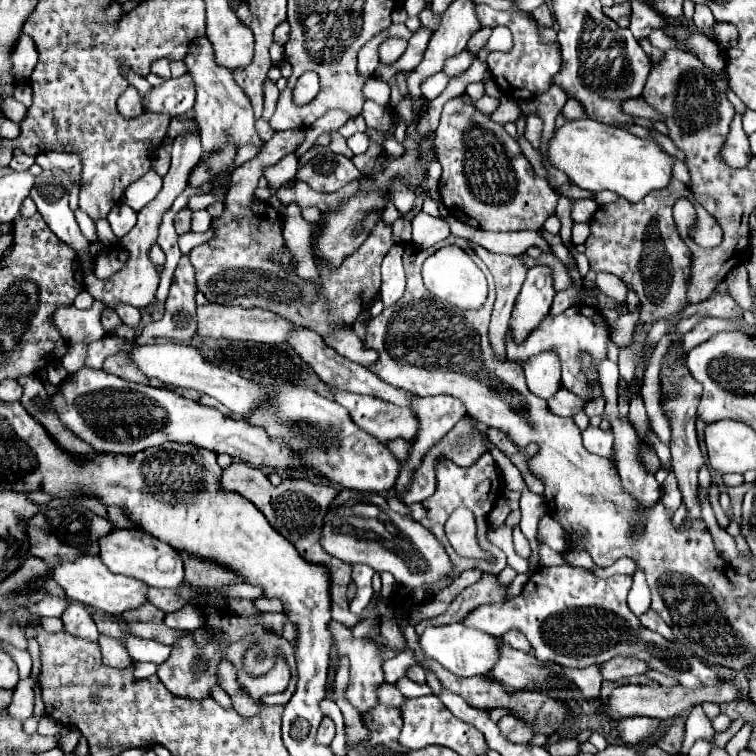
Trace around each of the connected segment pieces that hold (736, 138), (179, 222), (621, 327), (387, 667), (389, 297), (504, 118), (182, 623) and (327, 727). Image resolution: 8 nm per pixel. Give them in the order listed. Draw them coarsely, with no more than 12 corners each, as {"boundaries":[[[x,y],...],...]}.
{"boundaries":[[[734,114],[720,156],[742,168],[752,158],[742,114]],[[182,208],[174,220],[176,234],[190,232],[190,208]],[[640,304],[634,313],[623,314],[610,327],[618,348],[632,344],[639,321]],[[408,650],[382,664],[386,684],[396,684],[414,666]],[[402,244],[381,264],[380,296],[392,306],[404,294]],[[502,96],[490,118],[506,124],[522,116],[518,102]],[[194,606],[164,618],[168,628],[194,632],[202,626],[202,612]],[[324,718],[316,744],[330,746],[334,740],[334,722]]]}

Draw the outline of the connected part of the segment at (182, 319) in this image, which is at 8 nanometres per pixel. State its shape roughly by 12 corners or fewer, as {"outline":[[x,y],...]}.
{"outline":[[180,258],[160,322],[142,330],[150,338],[190,340],[196,334],[196,280]]}

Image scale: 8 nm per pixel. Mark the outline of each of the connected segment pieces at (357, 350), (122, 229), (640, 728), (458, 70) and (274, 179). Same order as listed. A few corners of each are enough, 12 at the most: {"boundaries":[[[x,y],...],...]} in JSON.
{"boundaries":[[[350,328],[324,336],[340,356],[370,366],[378,354],[364,348]],[[116,204],[108,214],[116,238],[134,228],[136,212]],[[624,718],[618,730],[626,744],[648,738],[654,718]],[[468,50],[446,60],[444,72],[448,78],[456,78],[472,64]],[[288,154],[278,164],[264,168],[262,174],[272,190],[292,180],[298,160]]]}

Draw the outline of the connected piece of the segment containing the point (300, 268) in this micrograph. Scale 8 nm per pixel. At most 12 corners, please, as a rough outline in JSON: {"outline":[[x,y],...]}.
{"outline":[[300,206],[280,210],[284,242],[294,252],[296,274],[320,284],[312,260],[312,226]]}

